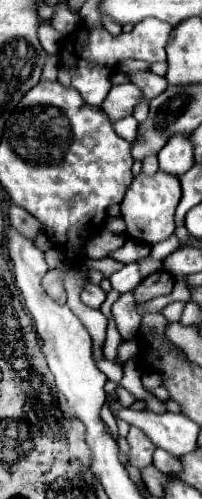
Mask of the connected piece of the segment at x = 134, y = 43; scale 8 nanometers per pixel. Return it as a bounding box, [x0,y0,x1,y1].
[59,19,173,107]

